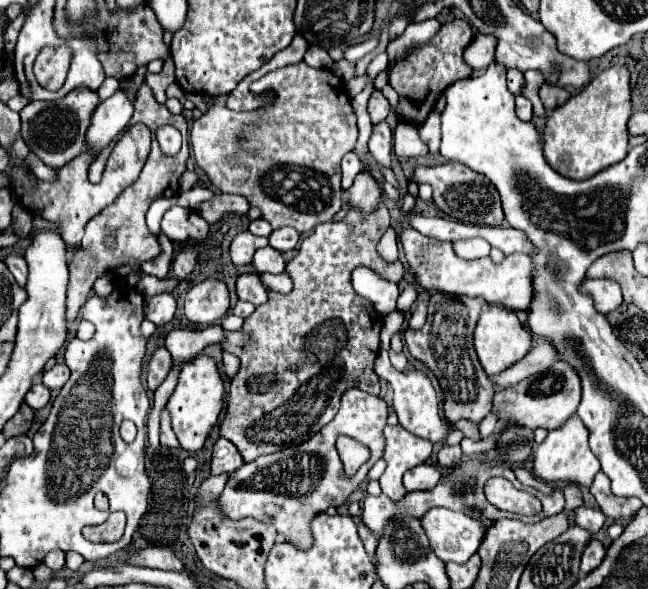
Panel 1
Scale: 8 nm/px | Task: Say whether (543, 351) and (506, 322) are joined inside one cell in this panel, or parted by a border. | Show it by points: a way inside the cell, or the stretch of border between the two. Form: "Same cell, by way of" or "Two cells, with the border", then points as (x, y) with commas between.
Two cells, with the border (490, 377), (513, 367), (519, 363), (519, 360), (524, 360), (525, 356), (532, 350), (535, 338)

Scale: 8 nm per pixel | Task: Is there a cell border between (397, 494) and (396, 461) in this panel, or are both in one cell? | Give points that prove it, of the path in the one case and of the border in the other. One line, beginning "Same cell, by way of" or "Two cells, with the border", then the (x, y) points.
Same cell, by way of (390, 478)

